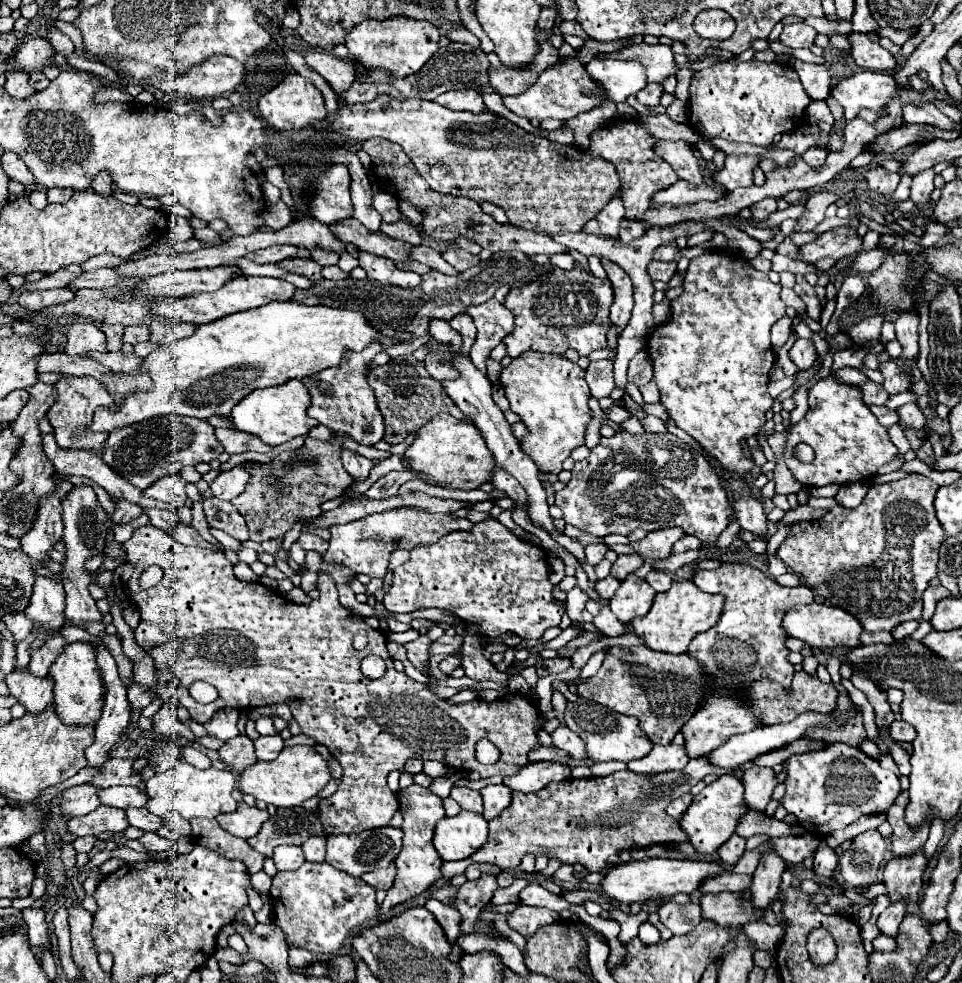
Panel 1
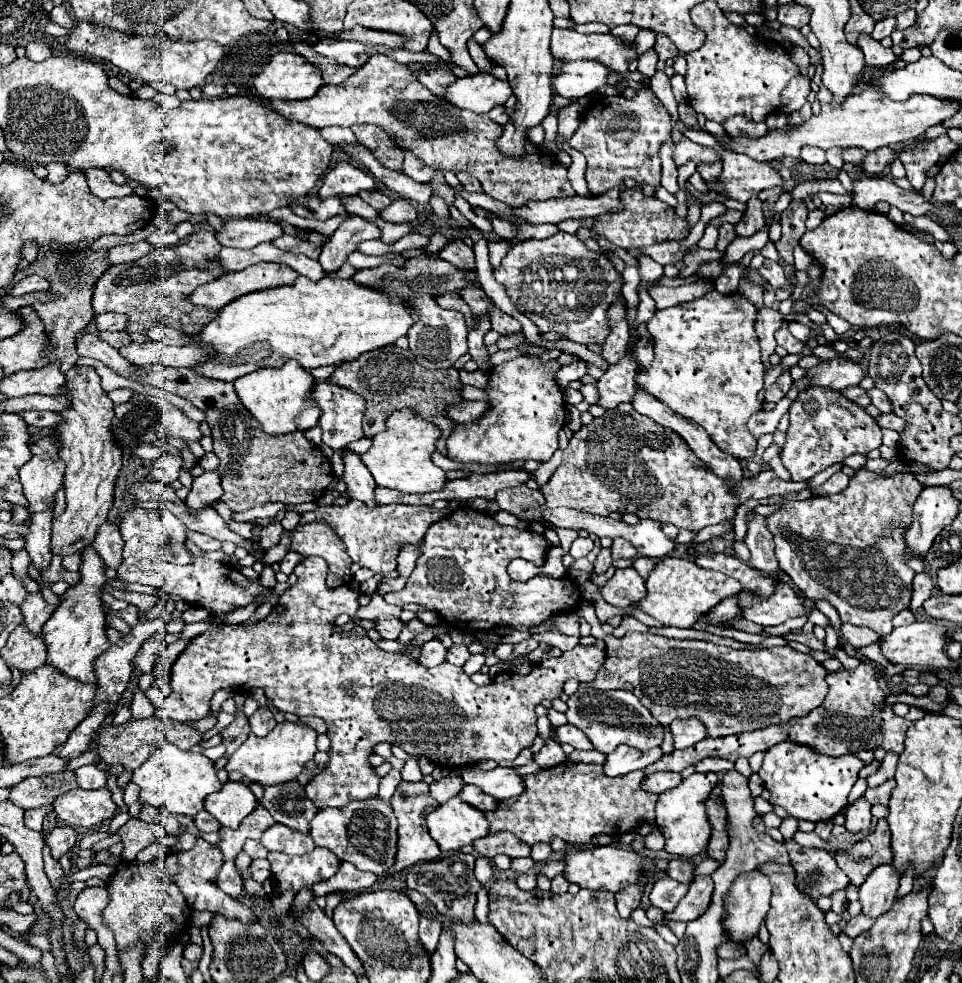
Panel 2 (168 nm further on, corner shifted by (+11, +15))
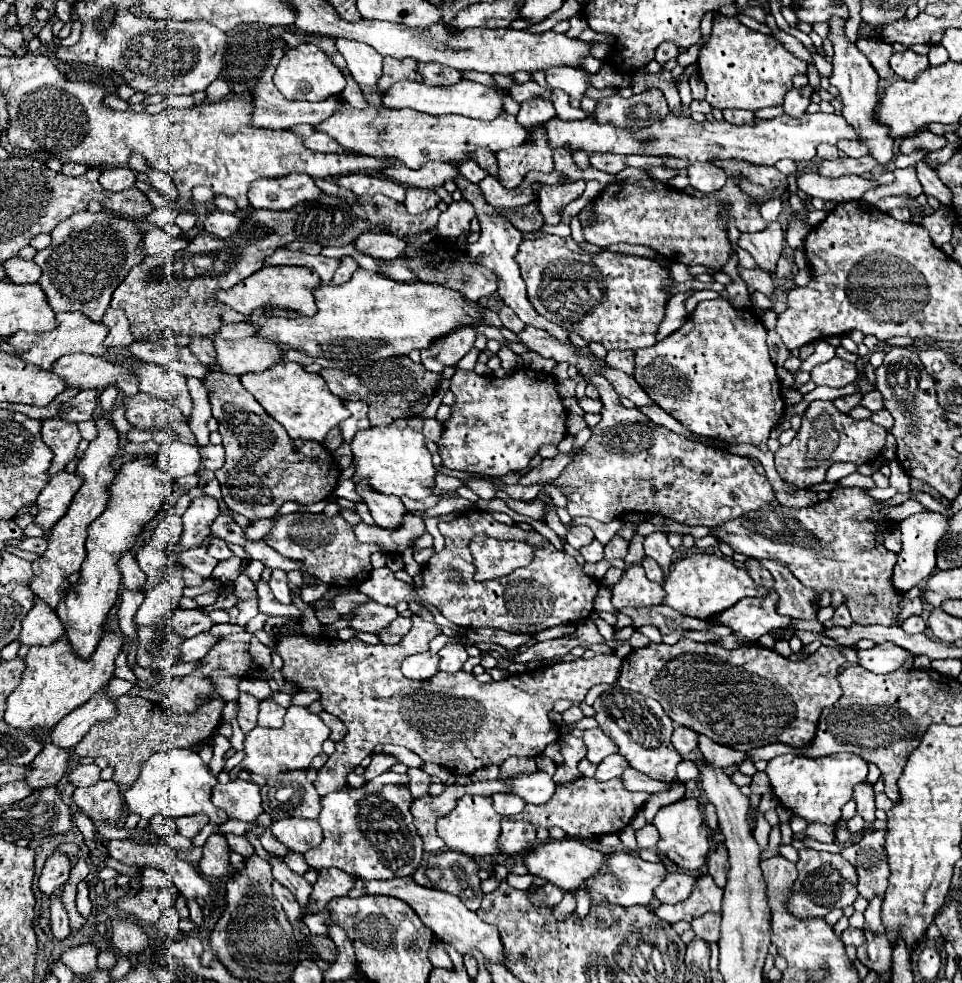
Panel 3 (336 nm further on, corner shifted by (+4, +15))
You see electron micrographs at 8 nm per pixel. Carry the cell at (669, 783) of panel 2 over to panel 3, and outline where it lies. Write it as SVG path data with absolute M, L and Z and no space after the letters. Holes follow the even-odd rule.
M628 767L624 769L624 773L620 775L622 781L624 781L624 787L628 791L644 791L644 793L660 793L660 791L668 791L670 785L662 785L650 777L646 777L644 773L636 773L636 769Z

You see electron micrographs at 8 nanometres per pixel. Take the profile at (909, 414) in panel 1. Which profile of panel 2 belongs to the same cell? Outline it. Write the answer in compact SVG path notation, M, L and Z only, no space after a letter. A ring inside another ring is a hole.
M871 389L869 391L869 395L871 395L871 403L877 407L877 409L881 409L883 413L891 413L893 411L893 405L891 405L891 401L889 401L889 397L881 391L881 389Z

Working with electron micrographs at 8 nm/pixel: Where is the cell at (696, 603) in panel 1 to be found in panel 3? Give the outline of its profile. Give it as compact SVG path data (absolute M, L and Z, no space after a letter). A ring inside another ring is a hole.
M696 553L674 563L670 567L670 577L664 579L664 591L666 591L664 605L696 619L720 613L722 609L728 609L730 605L738 603L742 597L768 595L768 589L754 583L754 579L748 575L746 569L736 567L732 561L724 561L718 555L706 555L706 553Z

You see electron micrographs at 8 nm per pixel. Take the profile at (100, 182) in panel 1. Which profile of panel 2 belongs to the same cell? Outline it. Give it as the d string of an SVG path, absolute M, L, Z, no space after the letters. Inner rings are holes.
M87 169L85 171L89 189L99 197L99 199L109 199L109 197L125 197L133 193L131 185L115 185L109 179L109 173L105 169Z

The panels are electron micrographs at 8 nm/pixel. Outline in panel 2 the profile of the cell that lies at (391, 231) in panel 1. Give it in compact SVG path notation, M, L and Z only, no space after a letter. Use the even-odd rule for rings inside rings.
M397 199L393 201L389 207L385 207L383 211L379 211L379 217L385 223L405 223L405 221L413 221L417 219L417 209L415 205L411 205L405 199Z

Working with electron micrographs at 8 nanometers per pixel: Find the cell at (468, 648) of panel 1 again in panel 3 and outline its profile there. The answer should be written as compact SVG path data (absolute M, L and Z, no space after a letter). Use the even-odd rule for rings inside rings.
M446 643L440 651L440 665L438 665L438 671L444 671L444 673L456 673L460 671L462 663L468 659L468 653L464 649L464 645L460 643Z

